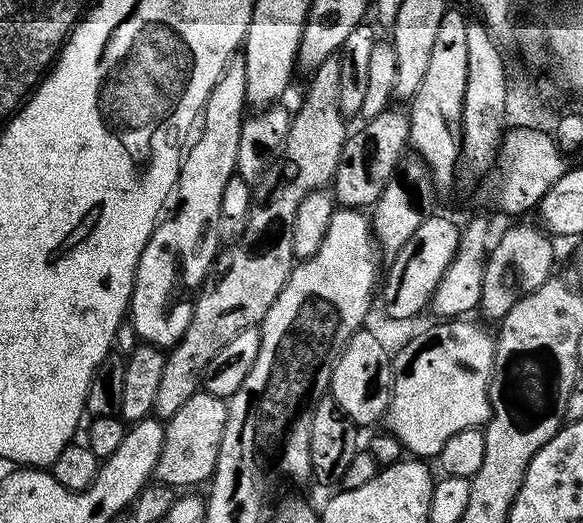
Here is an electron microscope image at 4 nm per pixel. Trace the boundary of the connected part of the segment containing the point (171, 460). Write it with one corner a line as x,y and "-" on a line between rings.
197,390
177,413
166,420
164,429
164,449
154,473
161,485
175,490
188,490
191,484
211,481
216,471
218,454
222,446
222,436
228,422
228,401
220,399
205,390

